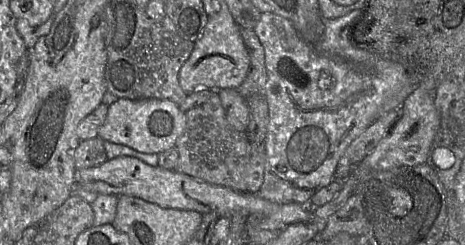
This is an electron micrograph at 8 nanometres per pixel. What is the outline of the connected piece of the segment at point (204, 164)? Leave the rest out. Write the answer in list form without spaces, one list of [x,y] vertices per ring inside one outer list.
[[[208,90],[211,91],[211,94],[207,100],[185,112],[185,128],[175,144],[178,160],[174,170],[212,185],[229,187],[238,192],[252,192],[255,194],[259,191],[264,181],[266,163],[264,144],[251,144],[246,132],[235,130],[226,120],[218,91]]]

